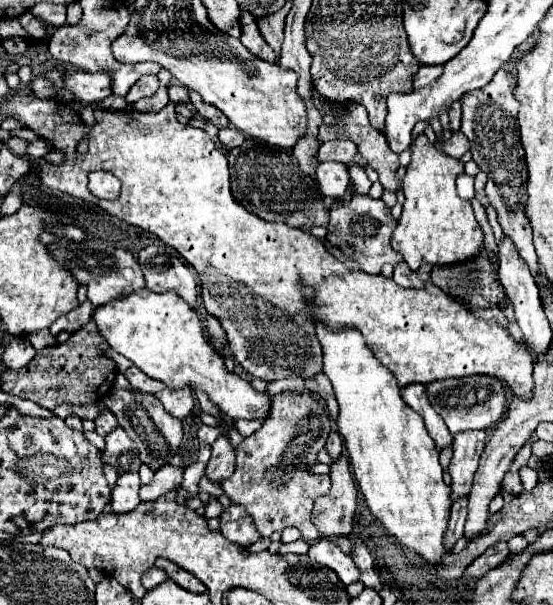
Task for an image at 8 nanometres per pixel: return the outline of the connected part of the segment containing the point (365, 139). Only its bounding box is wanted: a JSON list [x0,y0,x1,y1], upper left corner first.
[311,89,399,191]

